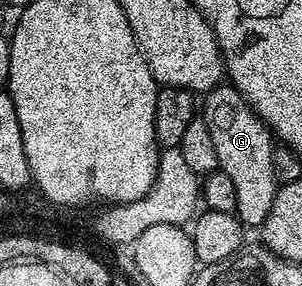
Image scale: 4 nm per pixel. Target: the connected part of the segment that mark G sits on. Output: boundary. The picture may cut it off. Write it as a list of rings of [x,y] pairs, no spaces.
[[[231,84],[216,86],[204,98],[203,117],[215,143],[215,156],[219,156],[220,173],[231,176],[231,184],[235,184],[235,213],[246,227],[260,228],[271,212],[279,185],[273,163],[273,132]]]

